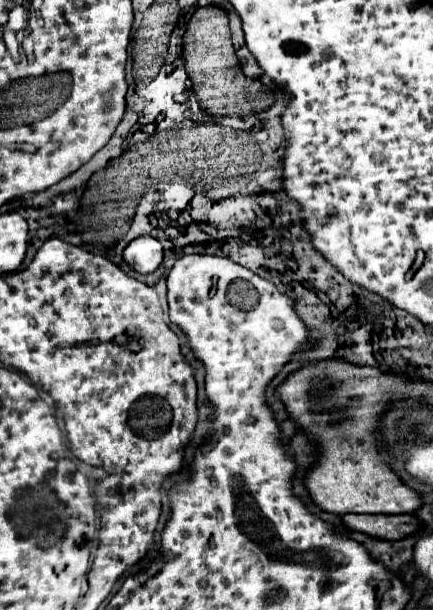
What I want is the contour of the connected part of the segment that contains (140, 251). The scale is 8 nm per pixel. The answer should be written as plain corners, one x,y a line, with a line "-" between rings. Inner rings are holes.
143,235
125,247
123,259
139,273
153,273
163,261
163,247
155,237

